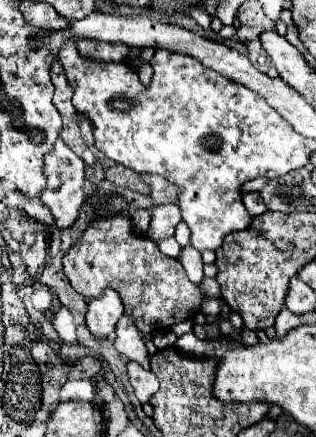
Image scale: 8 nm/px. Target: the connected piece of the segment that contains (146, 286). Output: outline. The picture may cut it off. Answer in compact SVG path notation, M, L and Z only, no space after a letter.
M128 215L96 217L66 253L64 275L70 285L88 299L102 295L106 289L114 289L122 299L124 313L134 319L142 335L170 329L180 321L192 319L204 299L200 287L186 277L180 261L166 257L154 241L134 233Z

